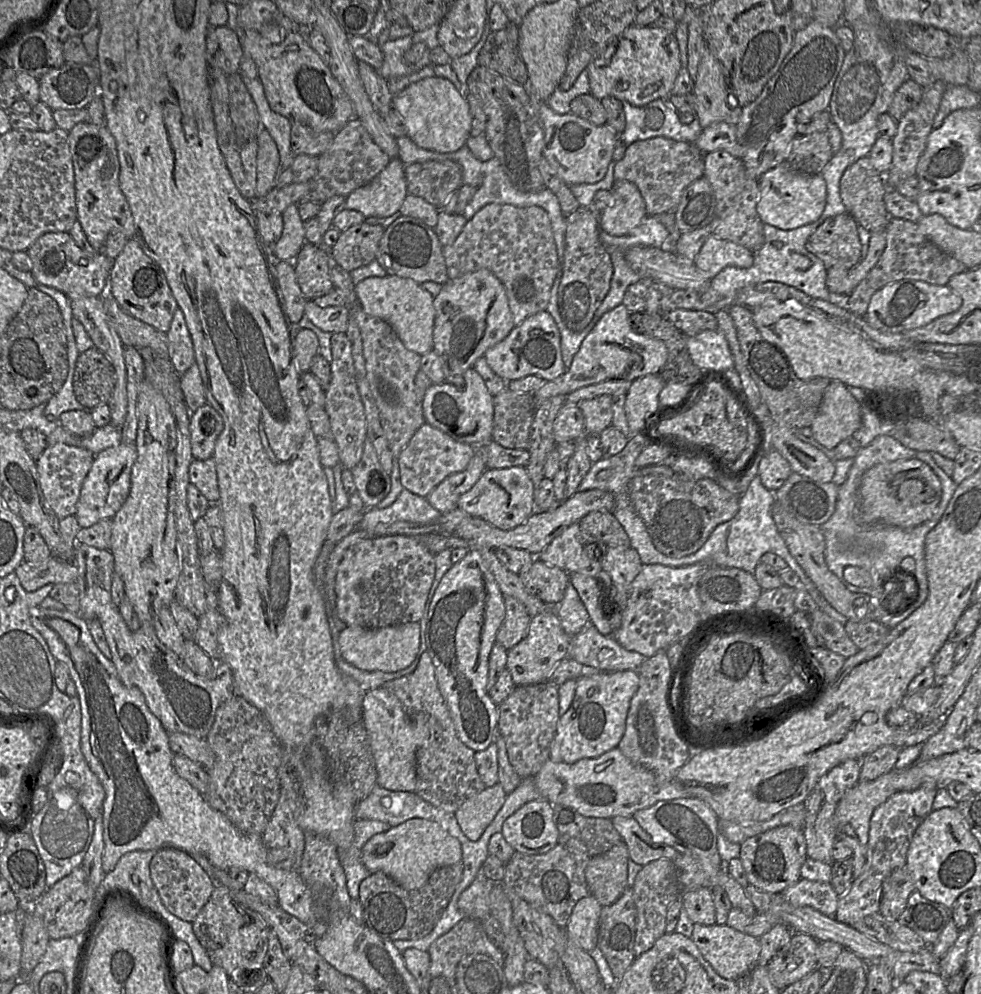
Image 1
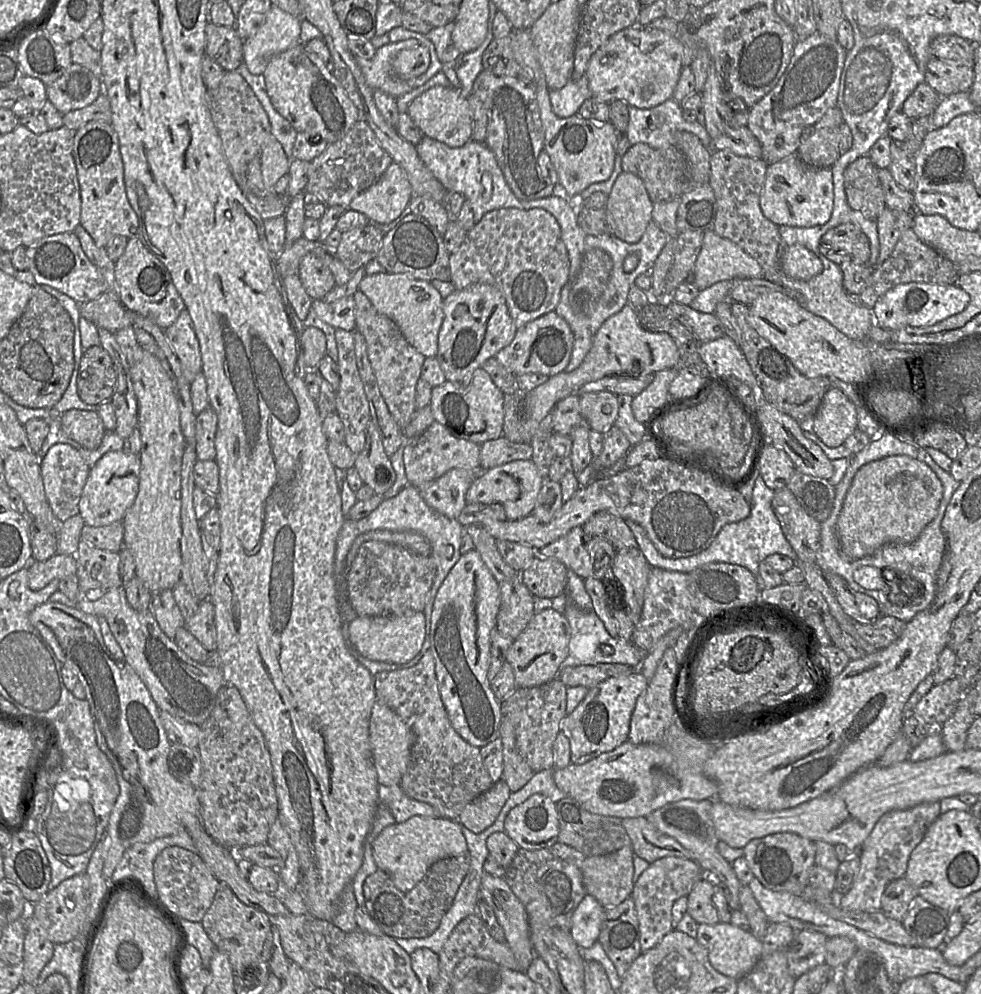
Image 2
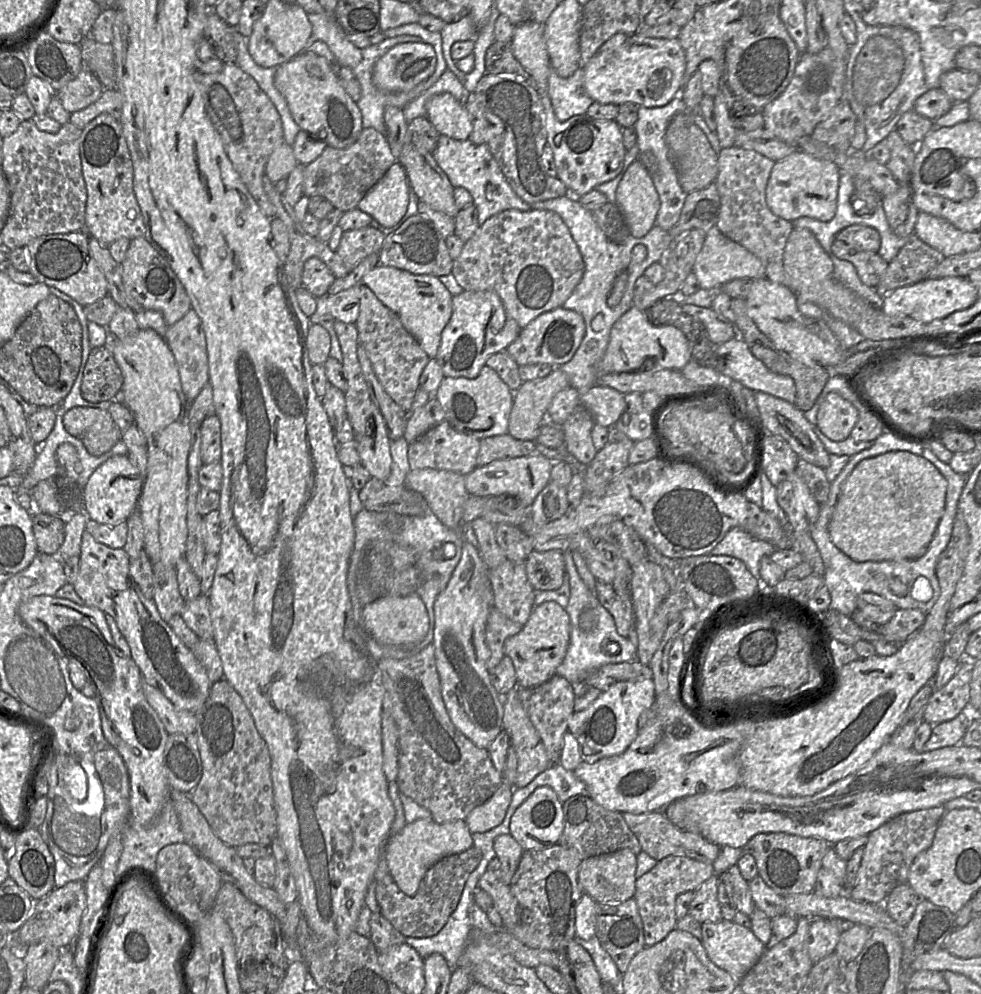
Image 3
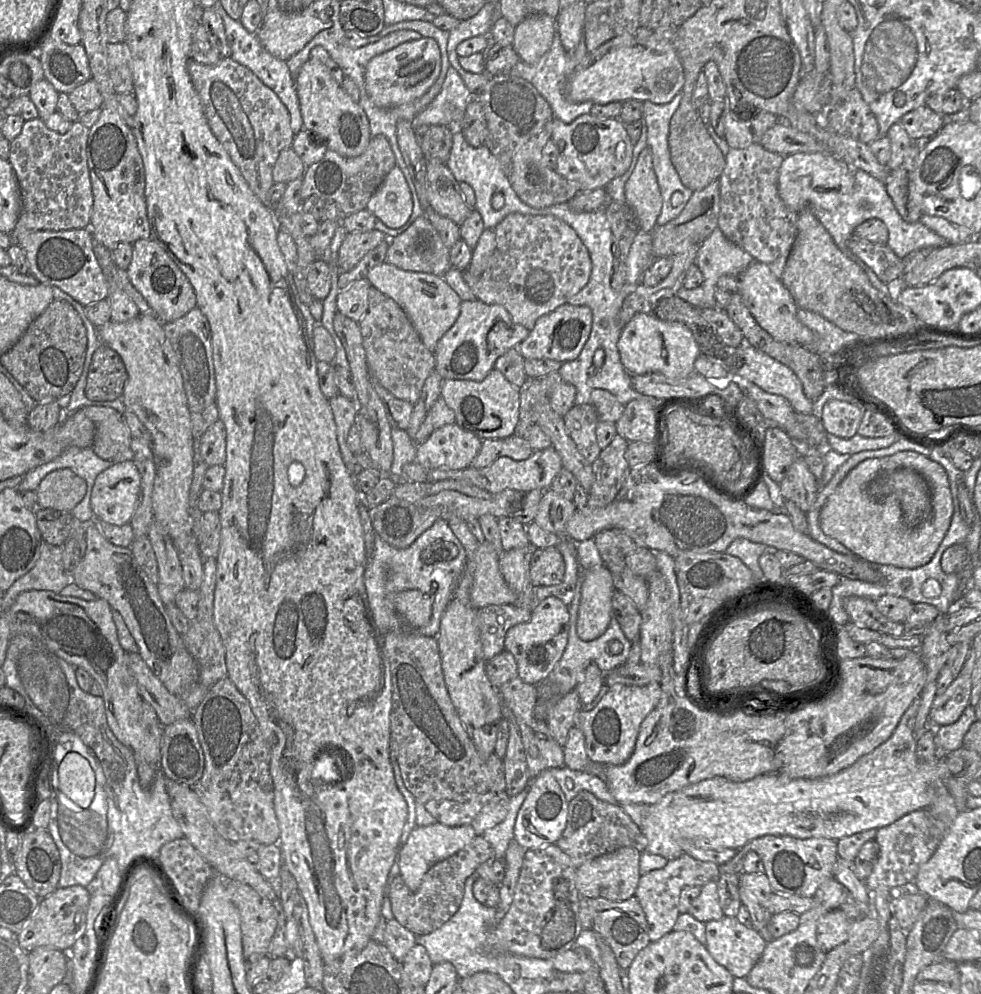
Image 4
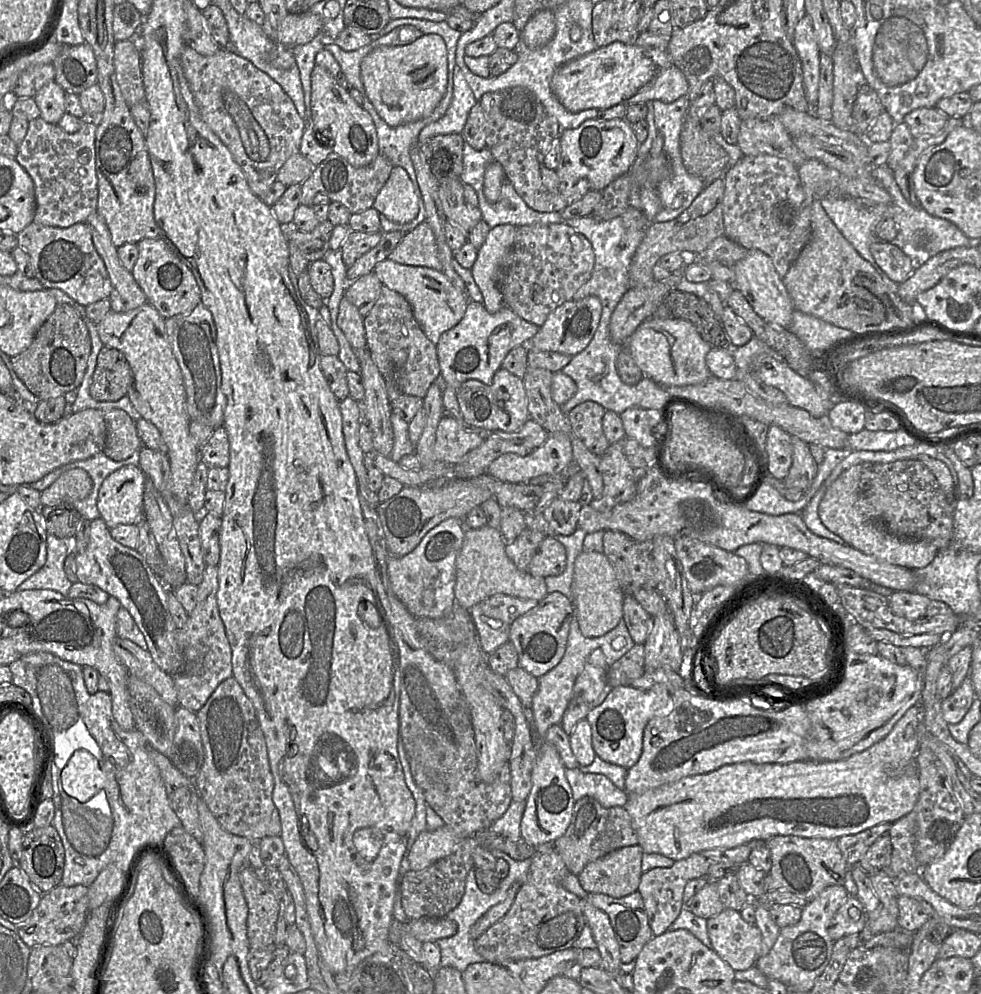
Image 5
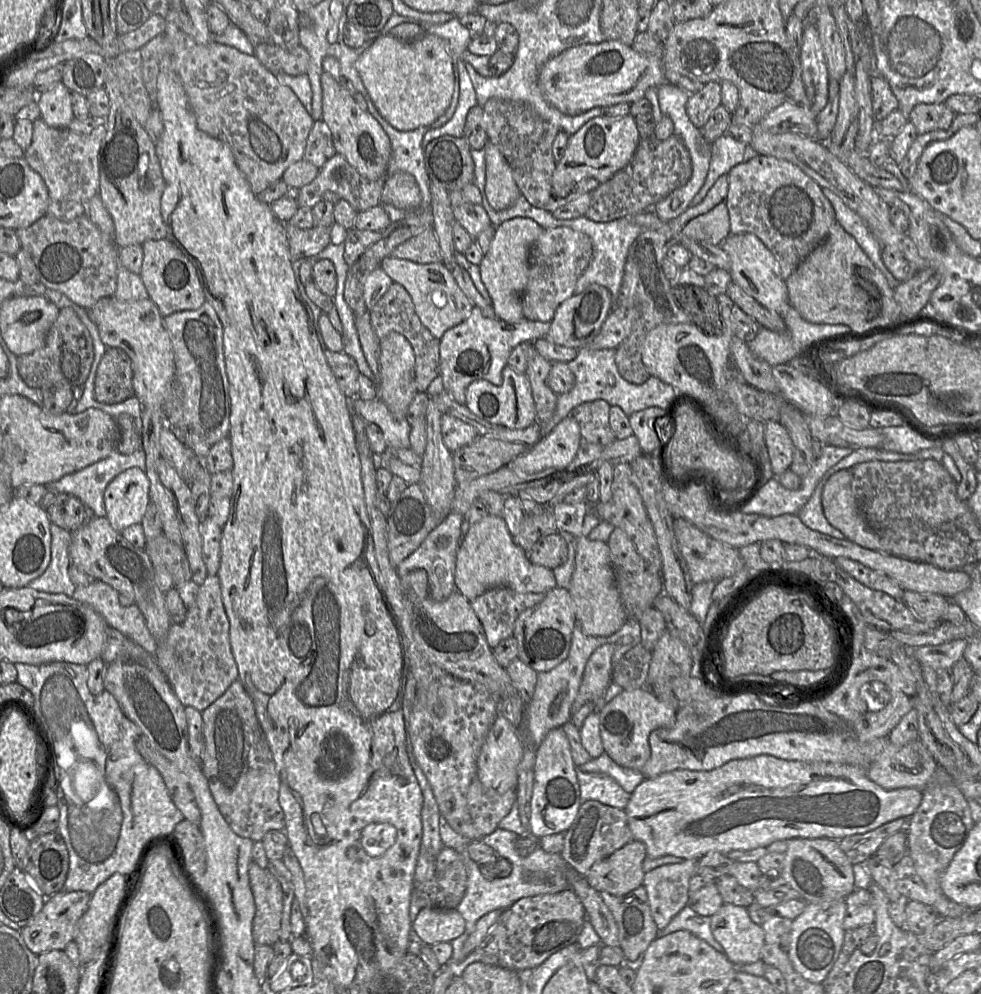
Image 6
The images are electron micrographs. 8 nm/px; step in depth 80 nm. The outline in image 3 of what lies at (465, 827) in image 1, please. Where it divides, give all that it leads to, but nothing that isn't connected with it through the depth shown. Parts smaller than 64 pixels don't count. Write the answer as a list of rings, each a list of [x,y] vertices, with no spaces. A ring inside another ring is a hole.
[[[503,781],[489,799],[472,809],[464,820],[470,832],[483,833],[501,824],[514,789]]]

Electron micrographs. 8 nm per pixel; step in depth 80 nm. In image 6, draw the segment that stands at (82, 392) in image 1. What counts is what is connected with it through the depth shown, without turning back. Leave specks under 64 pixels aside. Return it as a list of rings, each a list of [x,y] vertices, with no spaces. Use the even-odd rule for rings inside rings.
[[[107,347],[96,371],[94,397],[104,404],[119,404],[134,396],[133,366],[121,348]]]

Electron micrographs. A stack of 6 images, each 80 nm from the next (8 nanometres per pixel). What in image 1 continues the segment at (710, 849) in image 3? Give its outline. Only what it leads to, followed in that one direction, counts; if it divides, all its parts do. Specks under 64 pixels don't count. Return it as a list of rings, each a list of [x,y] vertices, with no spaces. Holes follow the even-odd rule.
[[[632,816],[613,817],[611,821],[627,847],[629,859],[636,864],[644,866],[661,858],[673,860],[678,855],[674,848],[654,842]]]

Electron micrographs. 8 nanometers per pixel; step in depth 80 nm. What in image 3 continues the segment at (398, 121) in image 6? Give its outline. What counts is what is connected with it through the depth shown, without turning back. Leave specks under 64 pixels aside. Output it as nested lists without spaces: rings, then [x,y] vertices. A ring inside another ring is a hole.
[[[399,44],[375,63],[372,82],[383,91],[408,92],[433,74],[436,63],[436,53],[430,44]]]

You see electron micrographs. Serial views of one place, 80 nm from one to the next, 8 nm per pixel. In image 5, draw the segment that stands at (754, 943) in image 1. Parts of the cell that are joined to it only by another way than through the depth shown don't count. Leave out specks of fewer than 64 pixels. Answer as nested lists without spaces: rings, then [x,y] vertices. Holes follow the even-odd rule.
[[[724,908],[720,914],[707,920],[707,931],[712,943],[712,949],[734,971],[747,970],[753,967],[761,957],[761,932],[758,927],[750,925],[745,921],[740,911]]]

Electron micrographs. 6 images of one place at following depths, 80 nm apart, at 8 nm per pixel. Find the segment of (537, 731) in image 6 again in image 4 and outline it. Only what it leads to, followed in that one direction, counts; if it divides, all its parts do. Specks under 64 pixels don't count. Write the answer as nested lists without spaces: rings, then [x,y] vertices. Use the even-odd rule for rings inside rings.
[[[580,568],[578,571],[578,581],[576,583],[574,597],[570,605],[568,605],[568,611],[570,615],[569,619],[569,634],[566,648],[562,654],[562,657],[548,675],[538,686],[538,701],[534,708],[534,715],[537,720],[545,720],[550,707],[560,697],[566,695],[570,691],[575,689],[575,686],[579,682],[582,674],[586,667],[591,663],[595,662],[603,673],[608,673],[618,666],[624,664],[629,656],[629,652],[632,646],[632,642],[628,640],[623,633],[620,624],[617,619],[613,616],[606,631],[598,638],[591,641],[584,641],[580,639],[576,630],[576,621],[578,618],[578,609],[581,598],[581,586],[583,583],[583,570]],[[610,640],[618,640],[622,643],[623,649],[619,654],[610,654],[608,652],[608,642]]]

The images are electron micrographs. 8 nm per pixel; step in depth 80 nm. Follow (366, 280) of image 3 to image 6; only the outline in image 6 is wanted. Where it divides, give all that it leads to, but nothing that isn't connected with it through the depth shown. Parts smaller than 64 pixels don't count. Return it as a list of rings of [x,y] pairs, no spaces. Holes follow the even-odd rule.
[[[388,256],[381,261],[379,267],[388,274],[393,283],[402,285],[408,291],[421,322],[437,339],[441,339],[447,330],[465,321],[474,308],[442,262],[420,264]]]

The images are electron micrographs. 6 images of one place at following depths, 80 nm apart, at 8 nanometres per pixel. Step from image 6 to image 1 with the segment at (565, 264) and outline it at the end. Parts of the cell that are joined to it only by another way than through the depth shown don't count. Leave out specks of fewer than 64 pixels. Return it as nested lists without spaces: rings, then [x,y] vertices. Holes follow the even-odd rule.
[[[488,204],[466,221],[454,243],[443,246],[442,253],[449,279],[481,269],[491,271],[505,287],[515,326],[533,314],[546,311],[552,287],[560,274],[561,259],[557,252],[550,219],[547,212],[539,206],[515,207],[508,204]]]

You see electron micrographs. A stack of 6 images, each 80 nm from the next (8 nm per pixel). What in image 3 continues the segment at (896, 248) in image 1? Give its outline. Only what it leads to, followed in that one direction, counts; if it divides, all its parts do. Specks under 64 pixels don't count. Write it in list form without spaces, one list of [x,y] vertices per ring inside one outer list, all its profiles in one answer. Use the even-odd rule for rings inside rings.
[[[912,234],[897,256],[888,263],[886,271],[875,287],[876,292],[886,296],[898,288],[928,279],[929,273],[944,258],[938,250]]]

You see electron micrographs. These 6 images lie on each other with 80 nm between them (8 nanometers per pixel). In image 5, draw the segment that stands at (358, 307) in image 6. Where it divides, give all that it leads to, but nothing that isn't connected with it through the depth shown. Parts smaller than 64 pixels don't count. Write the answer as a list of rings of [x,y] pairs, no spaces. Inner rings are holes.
[[[345,296],[340,302],[337,325],[343,331],[356,355],[359,350],[366,348],[364,316]]]

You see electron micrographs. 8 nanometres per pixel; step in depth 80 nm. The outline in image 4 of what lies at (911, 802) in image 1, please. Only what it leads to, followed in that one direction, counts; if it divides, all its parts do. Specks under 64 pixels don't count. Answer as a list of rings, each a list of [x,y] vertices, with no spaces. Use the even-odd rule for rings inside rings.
[[[926,809],[907,813],[892,824],[878,829],[874,839],[879,845],[879,854],[871,874],[865,879],[869,891],[896,890],[914,881],[920,867],[932,856],[939,843],[930,834],[929,813]]]

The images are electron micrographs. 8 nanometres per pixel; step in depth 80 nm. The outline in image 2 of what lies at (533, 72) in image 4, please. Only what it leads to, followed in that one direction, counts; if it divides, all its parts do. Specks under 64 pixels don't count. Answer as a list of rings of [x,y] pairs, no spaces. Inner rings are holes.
[[[583,74],[578,80],[569,80],[560,89],[550,90],[549,97],[552,110],[558,117],[577,114],[583,102],[592,97],[587,75]]]

